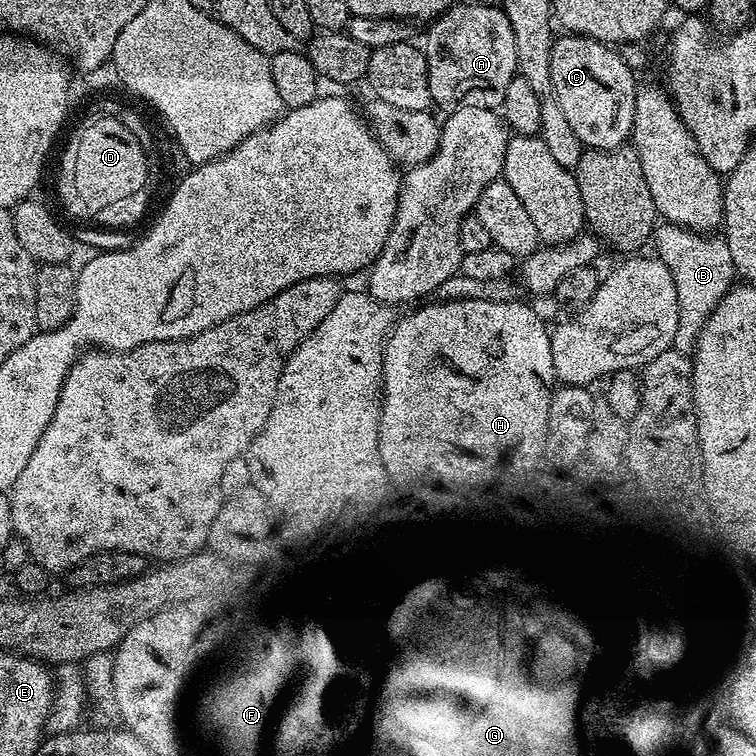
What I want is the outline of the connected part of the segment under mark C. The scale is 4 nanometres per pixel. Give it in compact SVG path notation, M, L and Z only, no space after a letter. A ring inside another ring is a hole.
M575 34L560 35L557 35L552 42L550 78L554 78L554 94L558 94L558 102L574 129L574 134L578 134L585 148L621 147L632 134L634 102L638 87L634 71L623 61L615 47L603 44L601 40Z

